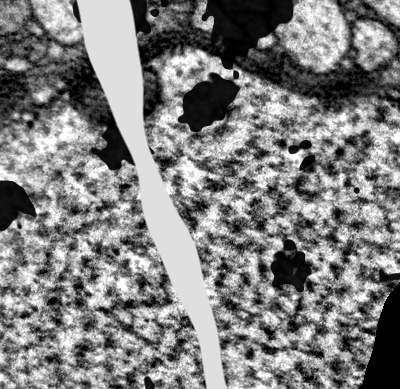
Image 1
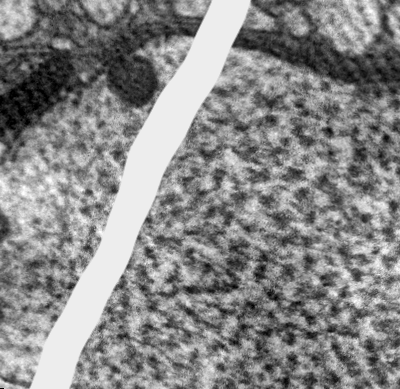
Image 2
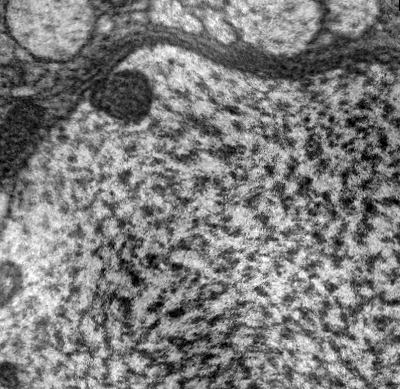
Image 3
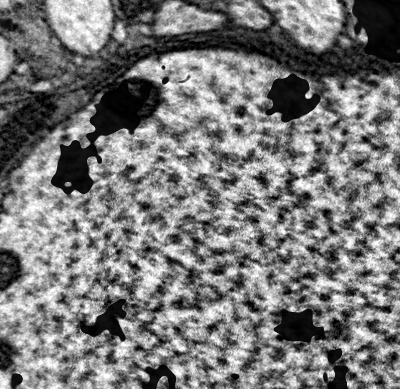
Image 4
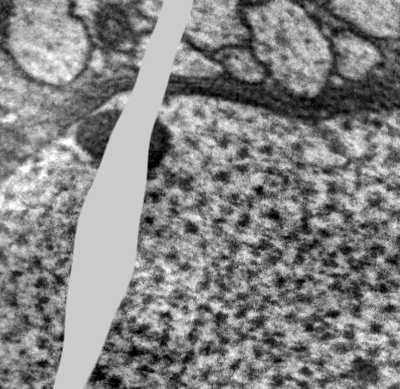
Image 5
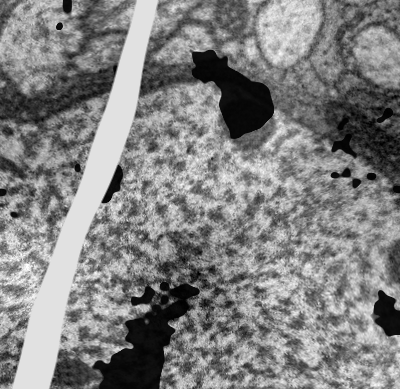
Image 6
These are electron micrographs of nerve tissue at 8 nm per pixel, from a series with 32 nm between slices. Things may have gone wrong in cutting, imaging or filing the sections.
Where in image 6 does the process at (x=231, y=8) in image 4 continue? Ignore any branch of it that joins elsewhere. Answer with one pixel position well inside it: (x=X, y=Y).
(x=106, y=49)

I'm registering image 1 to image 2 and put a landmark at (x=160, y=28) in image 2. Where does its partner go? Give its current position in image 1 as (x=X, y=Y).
(x=177, y=38)

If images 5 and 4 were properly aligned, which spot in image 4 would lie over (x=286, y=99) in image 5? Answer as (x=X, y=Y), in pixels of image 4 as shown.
(x=291, y=50)

